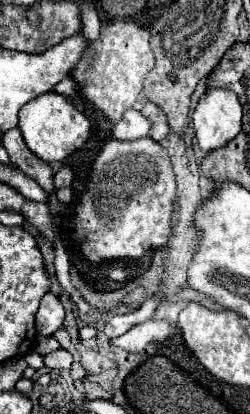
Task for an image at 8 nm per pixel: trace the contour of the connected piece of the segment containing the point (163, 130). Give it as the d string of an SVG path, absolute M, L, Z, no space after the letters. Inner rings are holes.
M145 102L145 106L143 106L141 112L153 122L153 128L151 128L151 134L149 136L153 140L161 142L169 134L169 130L171 130L165 112L161 112L161 108L157 108L157 104L153 104L153 102Z

